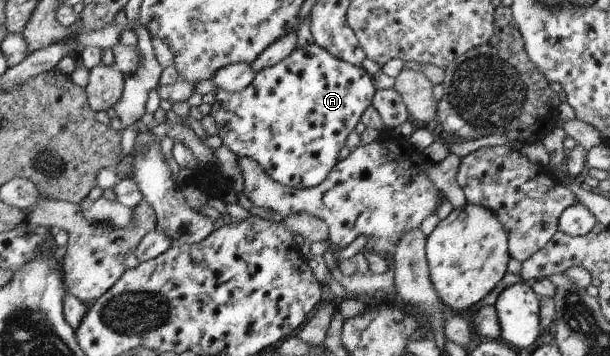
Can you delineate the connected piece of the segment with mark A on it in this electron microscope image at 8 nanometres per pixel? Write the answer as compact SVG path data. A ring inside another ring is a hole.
M314 43L303 49L293 50L291 55L273 67L257 72L243 91L216 91L210 115L216 121L222 145L233 151L238 158L253 158L260 162L265 173L276 182L293 189L305 189L319 185L335 167L347 135L355 129L361 115L371 105L373 93L373 79L362 67L353 67L349 62L343 63L343 60L333 57L328 50Z

